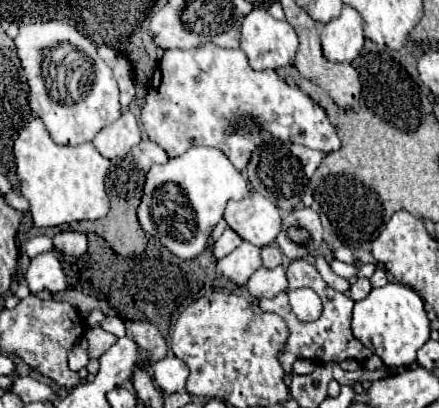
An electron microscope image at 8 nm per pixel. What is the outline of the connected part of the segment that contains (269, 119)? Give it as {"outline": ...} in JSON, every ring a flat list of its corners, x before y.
{"outline":[[203,44,189,50,167,50,159,62,159,72,161,82,157,86,157,94,147,94,145,106,141,110,141,122,149,140,159,144,169,158,177,158,193,146,213,146,219,148,237,170,245,170,249,156,257,146,263,144,265,134,321,152,333,152,341,148,341,140,325,110,297,86,283,82,275,70,253,70,243,50,227,50,215,44]]}

